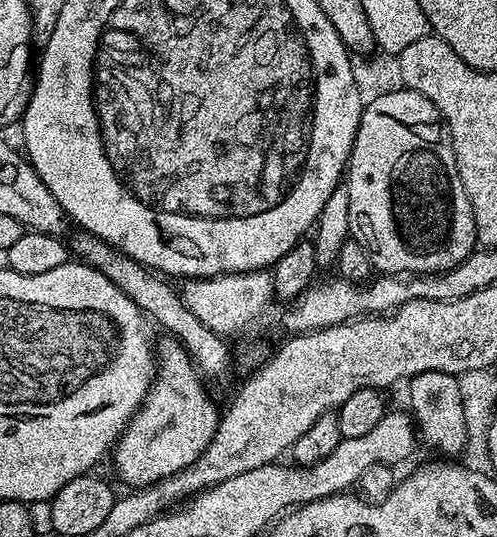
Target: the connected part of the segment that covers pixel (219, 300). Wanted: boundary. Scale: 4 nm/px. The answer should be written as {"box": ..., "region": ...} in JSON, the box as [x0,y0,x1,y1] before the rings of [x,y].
{"box":[179,269,275,336],"region":[[[268,269],[248,270],[242,274],[220,274],[214,278],[191,278],[179,286],[181,298],[211,328],[211,332],[222,336],[241,334],[256,322],[265,322],[273,314],[275,291],[273,275]]]}

